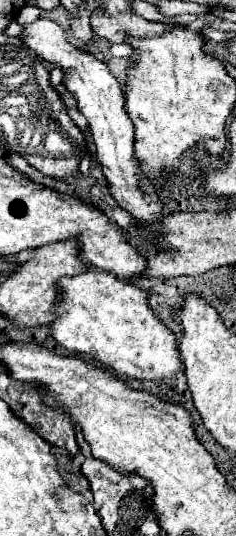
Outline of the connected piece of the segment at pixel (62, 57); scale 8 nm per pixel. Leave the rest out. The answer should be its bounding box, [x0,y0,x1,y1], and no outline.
[22,18,162,226]

